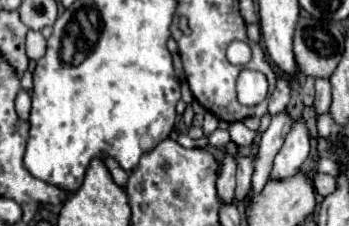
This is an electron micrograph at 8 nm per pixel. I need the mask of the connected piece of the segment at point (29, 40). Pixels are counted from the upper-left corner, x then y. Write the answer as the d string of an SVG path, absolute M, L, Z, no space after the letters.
M28 31L26 35L26 55L32 61L38 61L46 53L46 39L40 31Z

